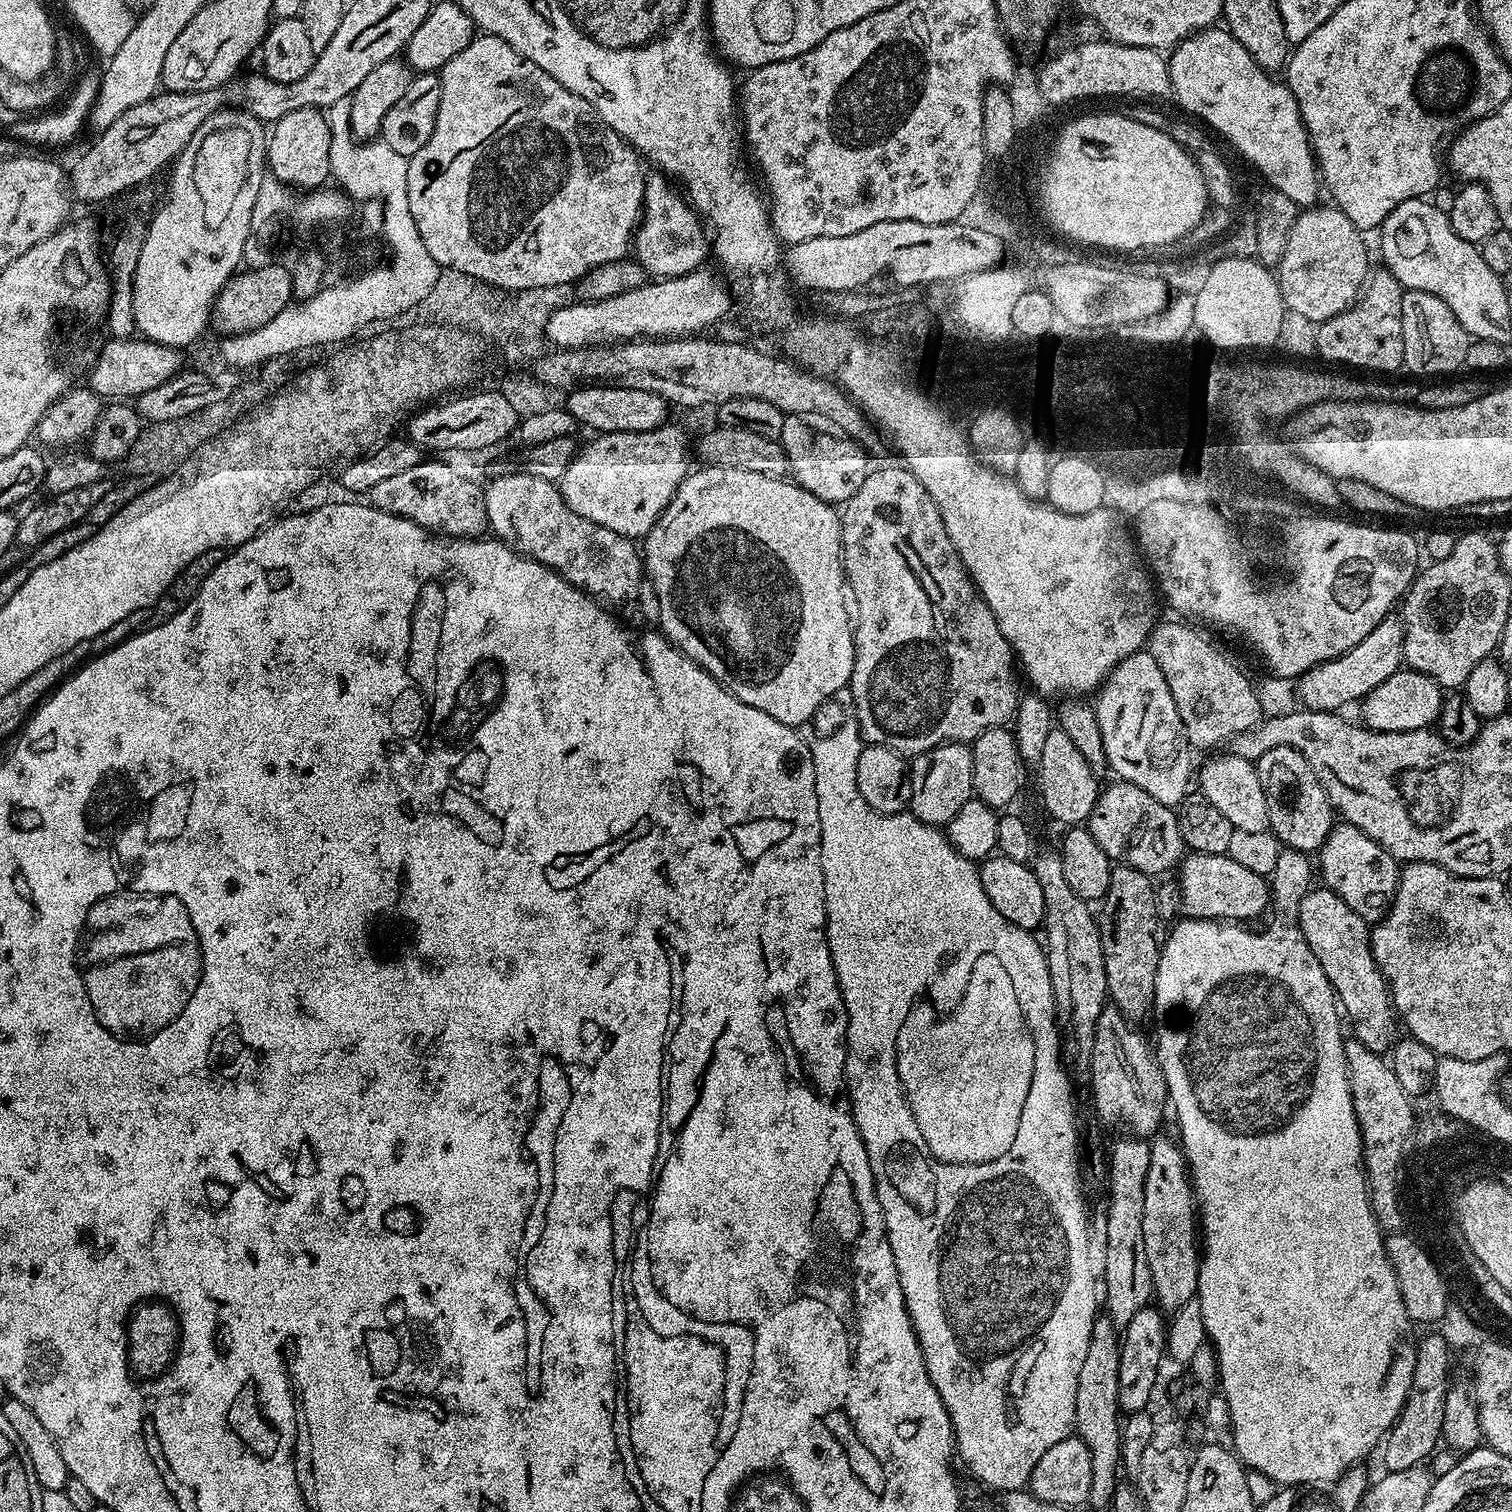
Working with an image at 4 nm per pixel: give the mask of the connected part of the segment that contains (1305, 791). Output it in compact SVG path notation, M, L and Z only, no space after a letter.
M1280 744L1274 750L1266 750L1266 754L1259 756L1254 763L1258 782L1262 782L1262 790L1266 794L1270 831L1284 848L1319 853L1332 829L1334 809L1304 755L1287 744Z

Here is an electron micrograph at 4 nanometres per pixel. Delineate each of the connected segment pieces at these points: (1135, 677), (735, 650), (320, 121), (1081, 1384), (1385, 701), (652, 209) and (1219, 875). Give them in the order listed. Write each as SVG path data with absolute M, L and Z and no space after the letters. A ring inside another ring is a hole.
M1147 650L1130 654L1104 679L1095 693L1094 707L1108 759L1107 767L1116 771L1119 779L1142 786L1142 790L1158 798L1158 802L1179 805L1189 795L1188 783L1194 780L1193 753L1174 694L1170 694L1166 674L1162 674L1162 666L1154 662Z
M704 466L701 469L701 472L689 471L684 477L666 510L662 510L658 522L654 522L642 540L642 568L661 607L659 631L678 651L709 672L722 687L728 688L742 702L746 702L746 706L754 706L754 710L762 710L762 714L770 714L770 718L778 718L778 722L789 726L807 725L823 700L833 699L843 688L845 691L849 687L854 670L854 624L850 619L850 608L848 614L848 608L844 605L846 577L837 509L784 478L775 480L766 474L750 474L750 470L715 466Z
M319 108L290 110L280 120L271 125L268 136L267 169L275 179L293 189L308 188L316 190L324 179L330 176L330 138L331 130L325 113Z
M1106 1314L1097 1315L1092 1333L1090 1347L1086 1350L1086 1358L1082 1362L1082 1370L1078 1373L1078 1394L1074 1402L1075 1435L1086 1442L1086 1450L1090 1450L1090 1492L1087 1503L1096 1508L1107 1509L1112 1503L1118 1479L1116 1471L1121 1471L1120 1437L1122 1413L1118 1402L1118 1362L1120 1361L1121 1333L1114 1322Z
M1401 668L1362 699L1358 706L1361 716L1359 719L1363 727L1374 732L1400 733L1428 728L1439 719L1443 697L1443 689L1428 675Z
M649 175L644 182L644 211L642 223L634 233L634 256L649 277L685 276L697 271L704 259L709 259L710 240L696 209L679 191L672 189L673 181L667 175L655 175Z
M1192 852L1185 855L1179 865L1180 888L1184 891L1185 917L1194 920L1217 922L1252 922L1270 908L1270 884L1265 877L1246 870L1227 854L1202 854Z

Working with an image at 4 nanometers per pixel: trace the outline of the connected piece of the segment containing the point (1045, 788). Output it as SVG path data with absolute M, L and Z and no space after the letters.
M1059 726L1053 727L1050 734L1046 734L1046 742L1042 746L1042 758L1038 765L1040 771L1040 796L1044 799L1044 808L1063 826L1080 826L1087 821L1090 810L1094 810L1094 802L1100 796L1101 785L1098 776L1092 772L1090 763L1086 762L1073 739L1064 733Z

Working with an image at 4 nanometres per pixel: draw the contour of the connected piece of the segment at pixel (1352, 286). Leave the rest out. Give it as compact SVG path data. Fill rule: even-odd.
M1320 204L1301 211L1276 270L1285 307L1317 324L1352 307L1370 274L1362 236L1361 229L1335 205Z

